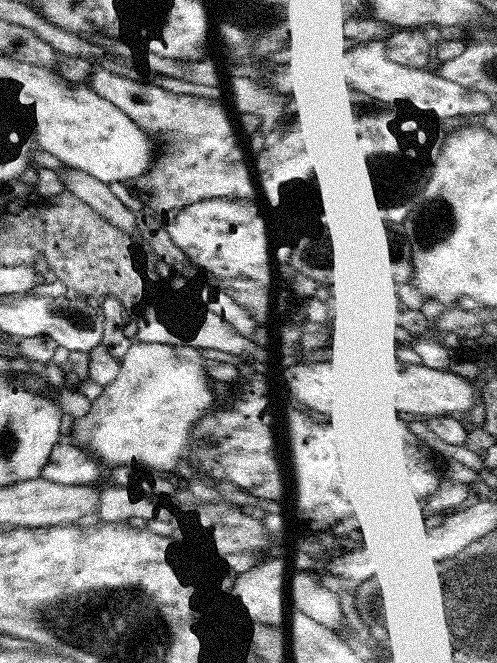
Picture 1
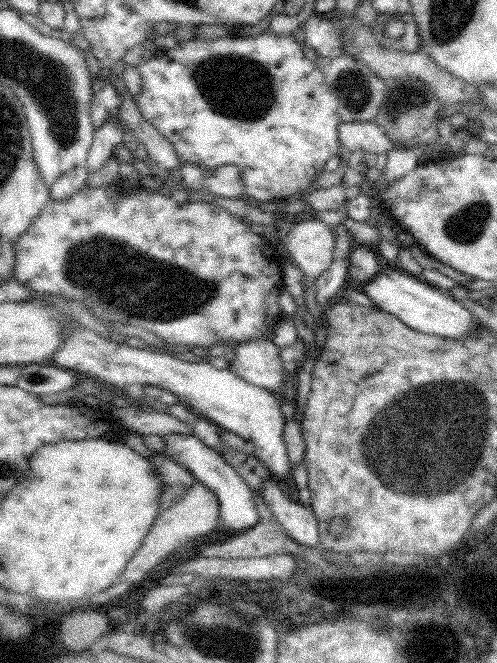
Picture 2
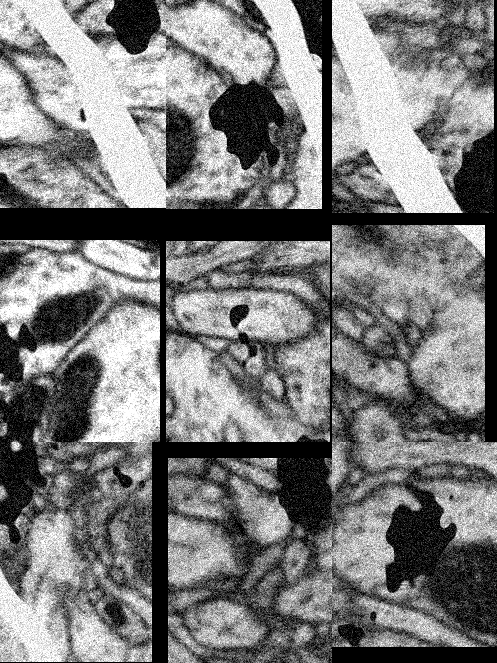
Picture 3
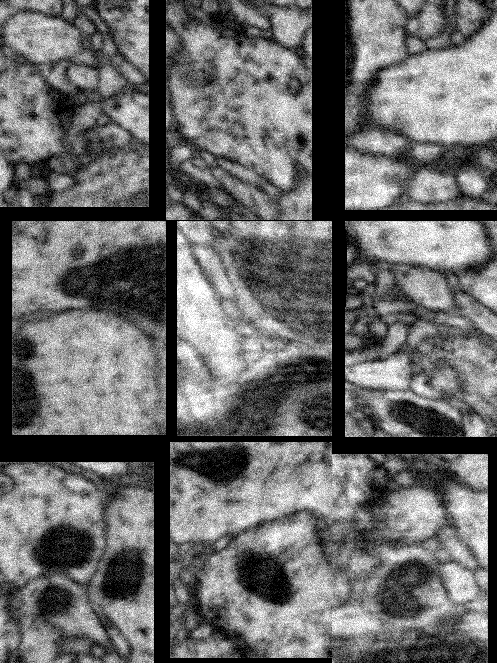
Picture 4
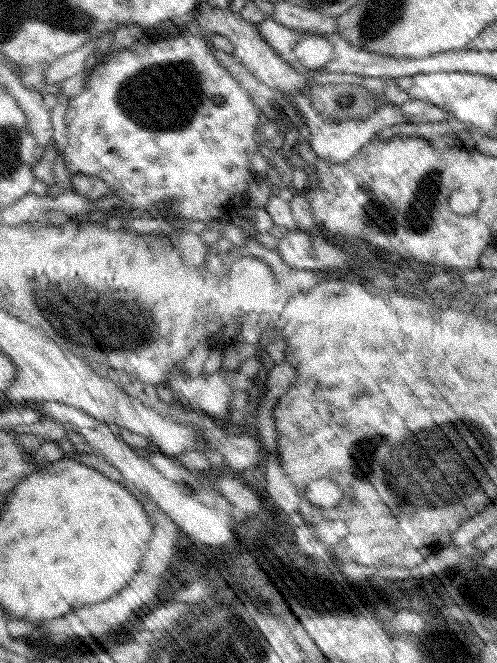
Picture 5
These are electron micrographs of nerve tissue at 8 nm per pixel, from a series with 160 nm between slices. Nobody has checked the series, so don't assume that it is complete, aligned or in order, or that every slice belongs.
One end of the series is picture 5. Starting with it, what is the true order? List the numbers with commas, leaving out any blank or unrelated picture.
5, 2, 4, 1, 3

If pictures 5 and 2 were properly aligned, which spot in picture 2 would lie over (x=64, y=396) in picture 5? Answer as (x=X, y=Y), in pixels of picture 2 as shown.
(x=73, y=363)

